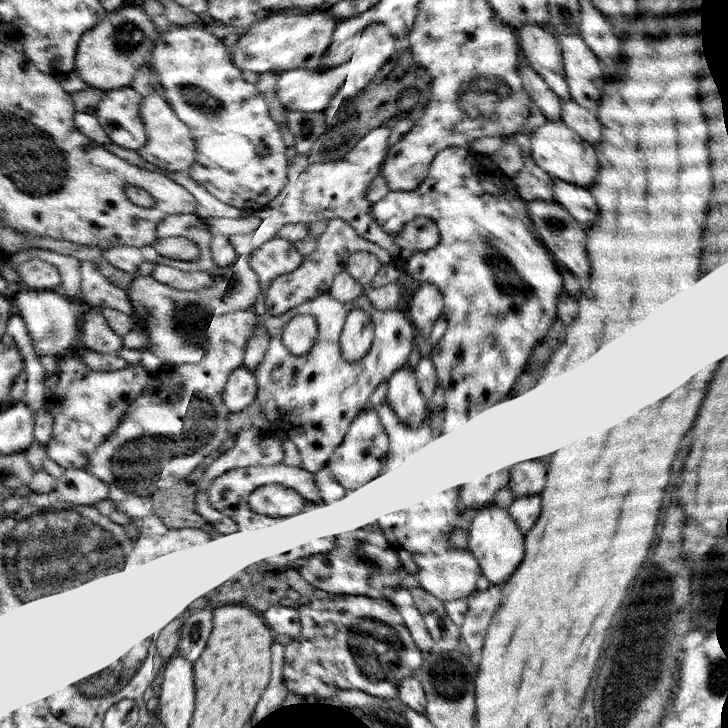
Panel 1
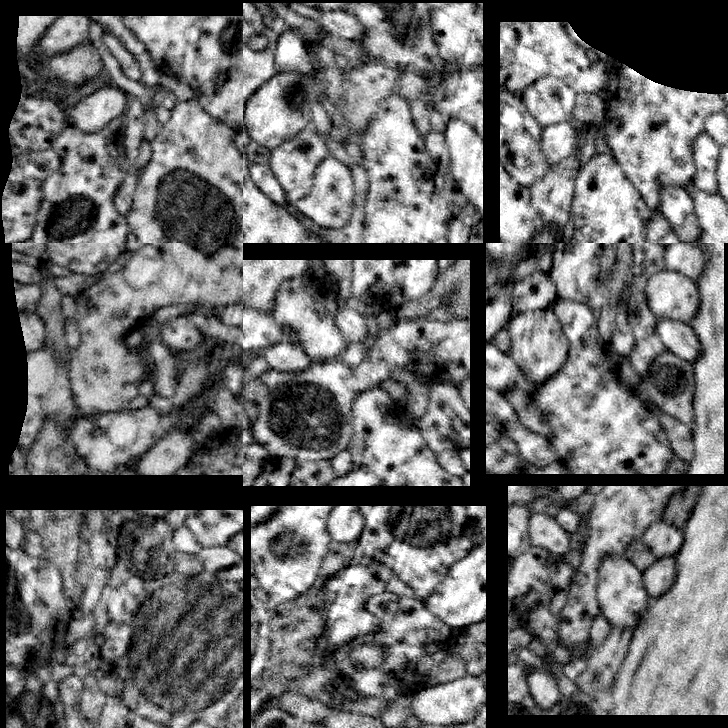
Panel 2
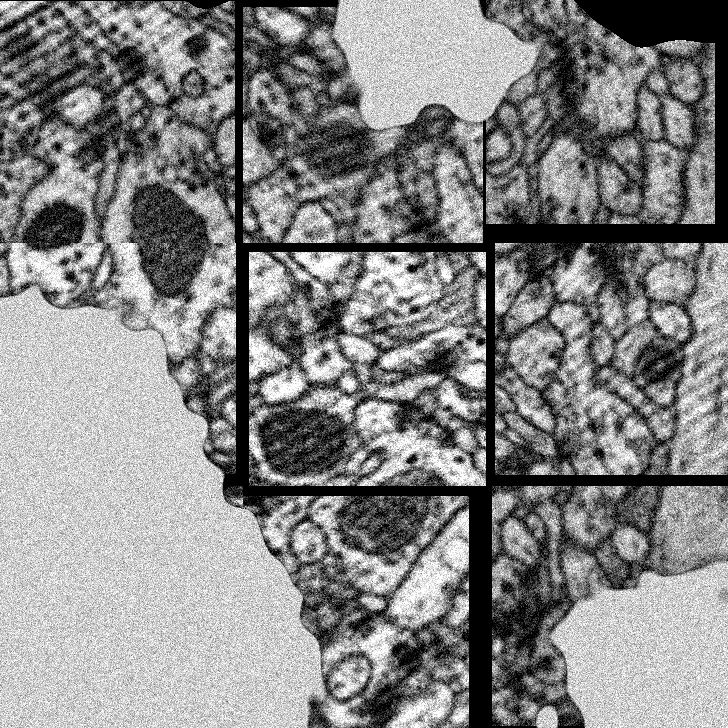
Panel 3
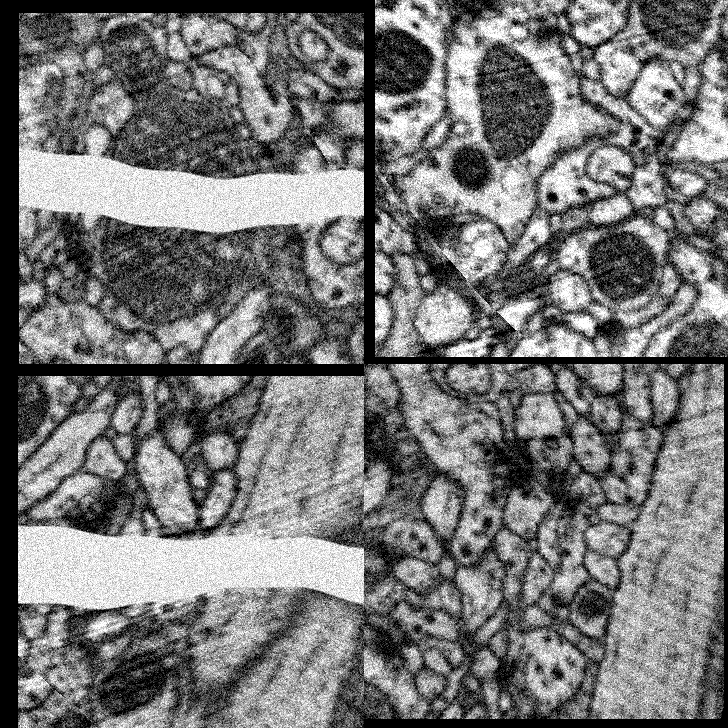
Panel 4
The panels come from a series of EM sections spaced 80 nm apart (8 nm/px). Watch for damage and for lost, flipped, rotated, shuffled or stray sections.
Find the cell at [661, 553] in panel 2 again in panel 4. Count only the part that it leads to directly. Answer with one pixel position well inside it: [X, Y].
[218, 452]

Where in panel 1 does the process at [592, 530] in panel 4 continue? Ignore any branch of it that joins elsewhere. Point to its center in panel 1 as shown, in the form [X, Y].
[564, 154]

